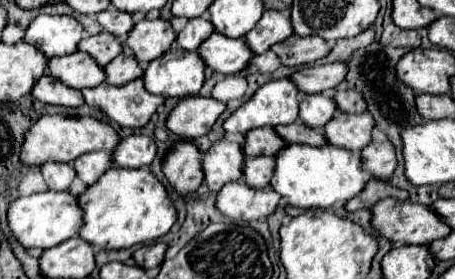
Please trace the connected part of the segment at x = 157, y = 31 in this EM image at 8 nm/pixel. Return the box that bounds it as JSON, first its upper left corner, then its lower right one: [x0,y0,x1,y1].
[127,19,175,65]

